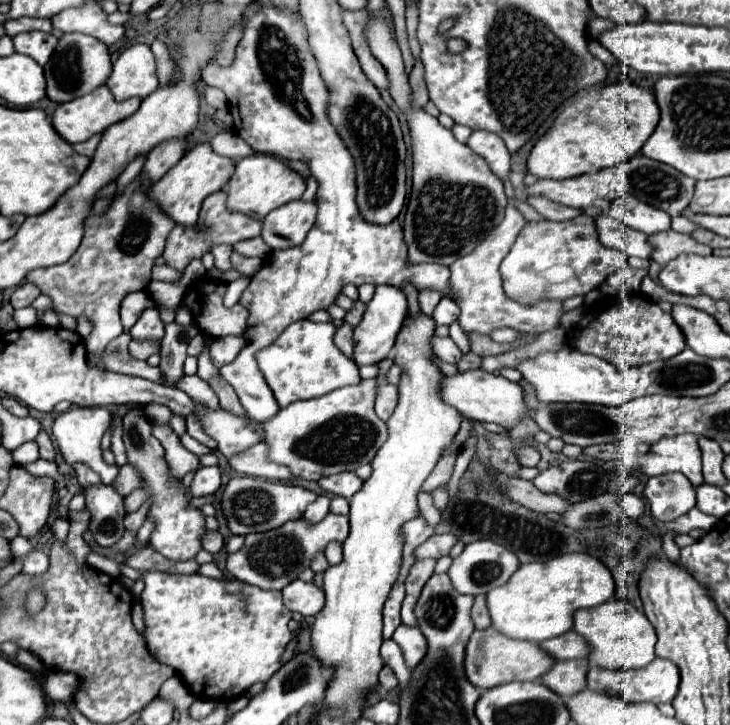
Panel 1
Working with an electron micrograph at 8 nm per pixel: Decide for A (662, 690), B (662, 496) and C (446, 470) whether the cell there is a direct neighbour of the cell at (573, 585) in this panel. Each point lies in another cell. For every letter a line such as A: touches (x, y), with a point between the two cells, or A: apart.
A: apart
B: apart
C: apart

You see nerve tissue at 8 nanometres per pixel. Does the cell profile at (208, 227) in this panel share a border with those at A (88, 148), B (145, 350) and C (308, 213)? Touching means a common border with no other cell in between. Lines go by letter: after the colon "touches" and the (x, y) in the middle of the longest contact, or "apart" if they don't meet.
A: apart
B: apart
C: touches (261, 228)

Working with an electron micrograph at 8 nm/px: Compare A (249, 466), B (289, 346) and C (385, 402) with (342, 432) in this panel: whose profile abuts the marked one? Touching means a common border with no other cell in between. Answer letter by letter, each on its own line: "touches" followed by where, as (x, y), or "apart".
A: touches (276, 461)
B: touches (321, 395)
C: touches (374, 405)

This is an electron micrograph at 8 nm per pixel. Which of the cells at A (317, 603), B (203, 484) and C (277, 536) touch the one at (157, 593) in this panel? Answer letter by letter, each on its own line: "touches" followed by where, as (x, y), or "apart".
A: touches (283, 603)
B: apart
C: touches (253, 585)

